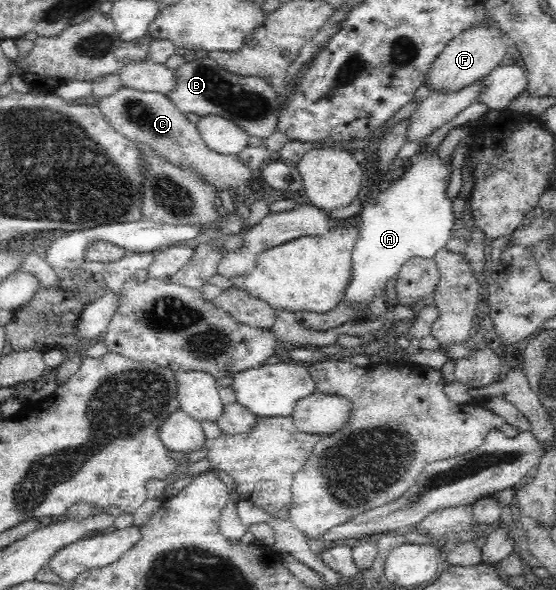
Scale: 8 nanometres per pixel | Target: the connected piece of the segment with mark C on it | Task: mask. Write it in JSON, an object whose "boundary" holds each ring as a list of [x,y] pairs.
{"boundary":[[[123,86],[113,95],[97,99],[96,104],[113,130],[130,141],[147,144],[170,164],[178,168],[191,168],[219,191],[228,188],[238,196],[250,196],[254,192],[250,167],[244,165],[236,155],[225,155],[208,148],[197,126],[166,95]]]}

